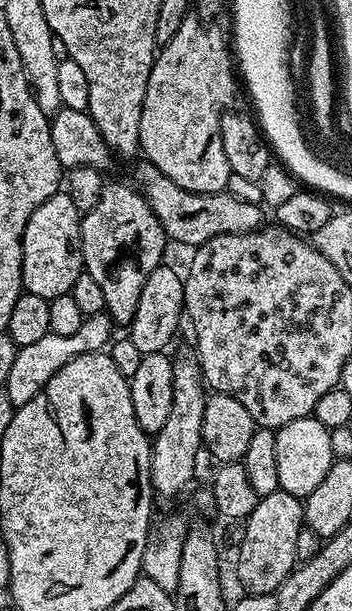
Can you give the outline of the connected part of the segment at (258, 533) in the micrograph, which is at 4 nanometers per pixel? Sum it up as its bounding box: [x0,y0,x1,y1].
[237,489,305,595]

